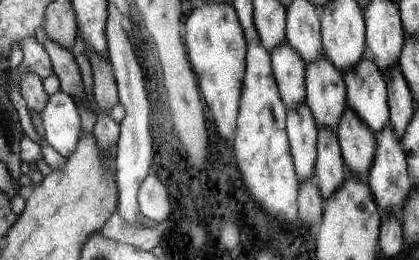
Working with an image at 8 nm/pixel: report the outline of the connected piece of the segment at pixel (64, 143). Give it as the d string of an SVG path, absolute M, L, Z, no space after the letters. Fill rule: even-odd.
M59 91L47 99L41 118L46 132L46 141L68 159L81 138L80 118L75 101L66 93Z

